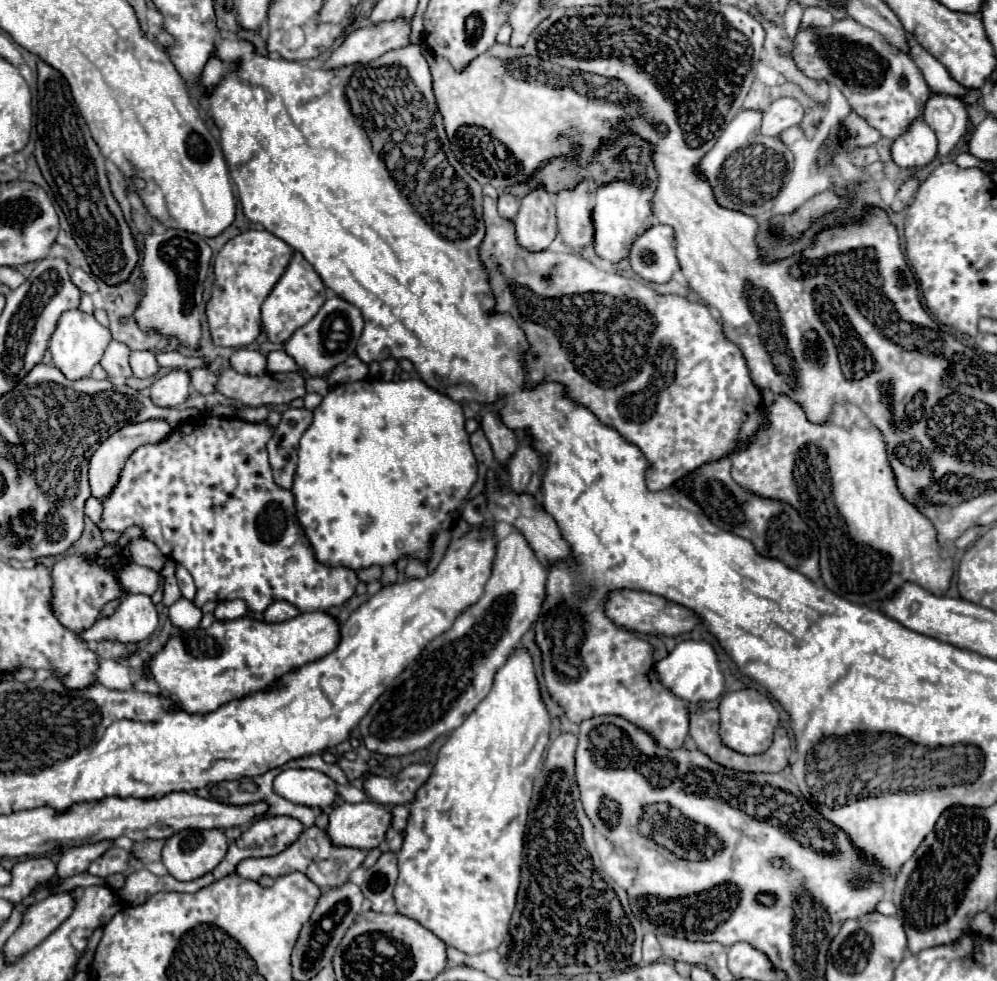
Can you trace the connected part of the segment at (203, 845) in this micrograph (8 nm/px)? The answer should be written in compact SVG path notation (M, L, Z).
M182 830L166 840L162 862L176 880L188 882L214 870L226 850L228 842L222 830Z

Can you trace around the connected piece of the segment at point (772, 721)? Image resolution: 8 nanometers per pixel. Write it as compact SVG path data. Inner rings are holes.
M742 688L726 694L718 710L720 710L720 736L728 748L742 754L762 754L764 750L770 748L780 716L778 710L768 700L768 696L756 692L754 688Z

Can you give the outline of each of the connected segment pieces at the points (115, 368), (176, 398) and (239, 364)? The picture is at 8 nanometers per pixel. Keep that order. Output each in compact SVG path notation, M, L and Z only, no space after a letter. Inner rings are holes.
M112 340L108 344L108 348L106 348L100 364L108 372L110 378L118 378L118 376L130 378L132 376L132 368L130 368L128 356L130 356L130 348L126 344L122 344L122 342Z
M172 370L150 386L150 400L156 406L172 408L172 406L184 404L188 398L188 392L190 392L188 374L182 370Z
M238 348L238 350L234 350L234 354L230 356L230 366L232 366L236 372L240 372L240 374L258 376L258 374L266 372L266 356L260 354L258 350Z

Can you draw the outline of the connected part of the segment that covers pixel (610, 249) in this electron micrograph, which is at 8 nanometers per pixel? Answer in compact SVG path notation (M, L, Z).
M628 146L618 154L618 160L624 162L630 170L628 180L610 180L598 186L596 190L596 206L594 206L594 248L596 254L608 262L618 262L628 256L630 244L646 232L646 228L654 226L658 220L652 212L652 196L656 192L656 182L648 180L646 166L640 162L642 148Z

